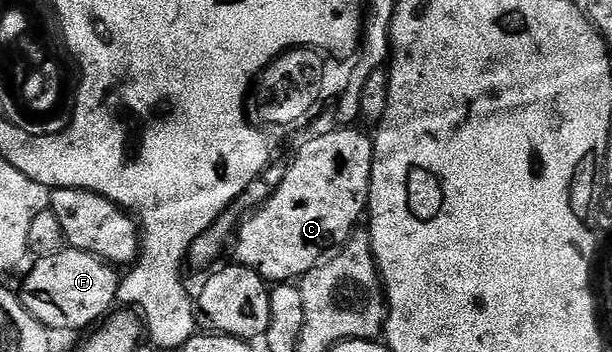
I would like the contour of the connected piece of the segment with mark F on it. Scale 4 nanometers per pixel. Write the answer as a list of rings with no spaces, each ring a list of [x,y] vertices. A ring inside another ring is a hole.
[[[66,247],[61,253],[36,258],[32,263],[34,265],[19,288],[19,296],[25,310],[35,315],[35,319],[39,319],[39,323],[50,331],[88,330],[118,304],[118,270],[94,253]]]

